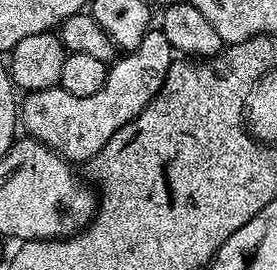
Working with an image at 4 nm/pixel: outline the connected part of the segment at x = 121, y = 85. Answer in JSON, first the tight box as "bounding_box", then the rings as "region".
{"bounding_box":[19,35,175,163],"region":[[[167,35],[145,37],[143,43],[139,43],[139,47],[118,56],[109,65],[107,79],[103,83],[103,87],[99,87],[99,91],[95,91],[95,95],[80,97],[79,95],[71,95],[71,91],[63,91],[59,87],[25,93],[19,105],[20,128],[24,132],[26,129],[29,132],[26,134],[32,140],[43,142],[48,149],[54,149],[66,161],[70,163],[78,163],[77,161],[88,163],[101,150],[103,143],[107,143],[107,139],[111,139],[111,135],[115,135],[115,131],[119,131],[119,127],[123,127],[131,119],[135,119],[135,115],[139,115],[150,105],[153,97],[163,87],[167,71],[173,66],[174,60],[175,51],[171,47]]]}

